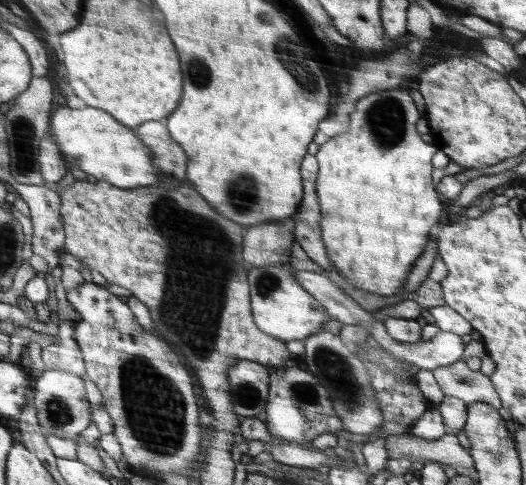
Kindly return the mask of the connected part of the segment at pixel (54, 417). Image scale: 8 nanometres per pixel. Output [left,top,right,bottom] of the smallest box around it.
[35,369,95,439]

